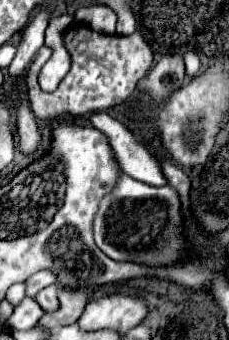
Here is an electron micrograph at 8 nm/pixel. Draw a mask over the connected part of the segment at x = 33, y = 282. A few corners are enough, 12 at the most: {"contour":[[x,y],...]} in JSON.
{"contour":[[51,270],[27,278],[27,296],[35,298],[39,290],[57,284]]}

